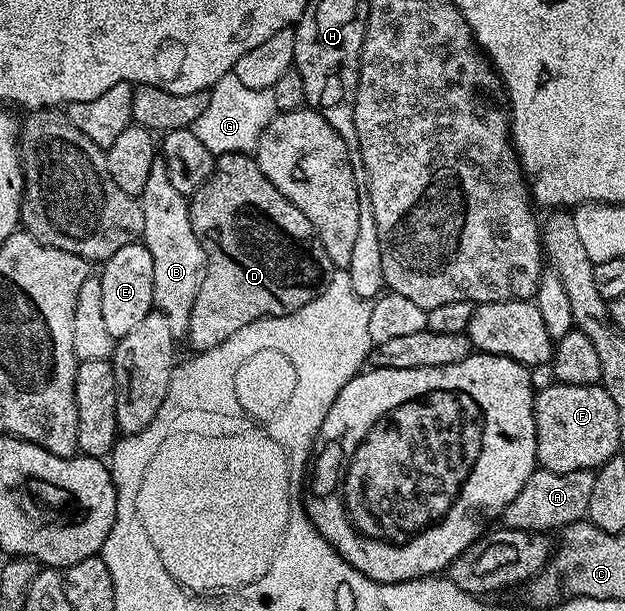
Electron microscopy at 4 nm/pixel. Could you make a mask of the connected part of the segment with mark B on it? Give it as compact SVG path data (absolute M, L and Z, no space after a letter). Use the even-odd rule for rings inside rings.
M163 162L153 164L150 178L146 178L144 191L138 197L144 215L144 234L142 242L146 250L150 250L150 258L154 258L154 278L152 279L152 303L155 311L161 312L170 322L170 330L177 338L183 337L188 330L190 310L194 310L194 298L198 298L198 290L202 290L202 278L206 274L206 258L198 238L194 234L194 226L190 226L188 217L189 197L182 195L168 177Z

